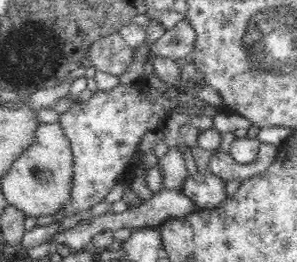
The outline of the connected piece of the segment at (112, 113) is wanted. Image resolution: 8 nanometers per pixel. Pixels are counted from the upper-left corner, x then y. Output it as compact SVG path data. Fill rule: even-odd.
M186 57L178 60L177 65L179 70L178 84L167 86L158 79L142 80L128 86L117 82L111 91L97 91L86 102L75 101L63 104L59 108L58 123L68 137L70 151L73 152L72 202L57 212L58 214L62 213L63 218L76 216L90 210L92 206L102 202L116 184L125 182L129 174L136 168L142 168L143 154L140 152L142 136L148 136L150 132L156 132L158 128L161 129L166 121L170 120L170 116L178 116L178 112L186 112L186 116L192 118L191 123L200 125L208 122L208 119L203 115L207 110L206 104L190 104L190 100L186 100L186 96L194 97L192 89L198 83L209 84L209 81L205 79L204 73L196 67L192 59ZM170 88L174 88L174 92L178 92L178 96L166 96L166 92L170 92Z

